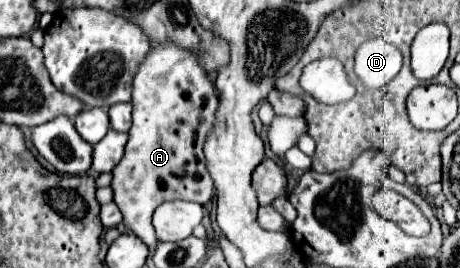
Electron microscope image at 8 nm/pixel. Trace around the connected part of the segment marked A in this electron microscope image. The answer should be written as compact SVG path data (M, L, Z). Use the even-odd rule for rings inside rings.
M172 42L152 48L146 54L146 60L140 64L138 74L134 76L132 90L132 128L130 138L124 150L122 160L112 170L112 192L114 202L124 216L124 224L136 234L150 252L156 250L156 234L152 226L152 212L166 200L190 200L198 204L206 204L214 196L214 182L206 170L206 158L202 146L206 142L208 130L214 124L214 112L218 108L218 96L212 80L206 76L204 68L198 64L196 56L176 48Z

